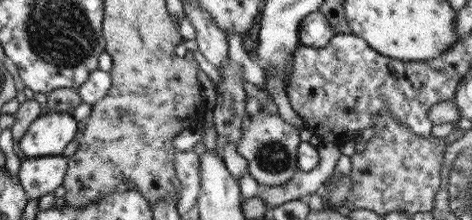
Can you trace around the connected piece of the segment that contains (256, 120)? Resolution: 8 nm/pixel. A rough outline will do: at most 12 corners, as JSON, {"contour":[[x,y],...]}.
{"contour":[[266,108],[248,115],[236,151],[270,187],[298,171],[299,130]]}

